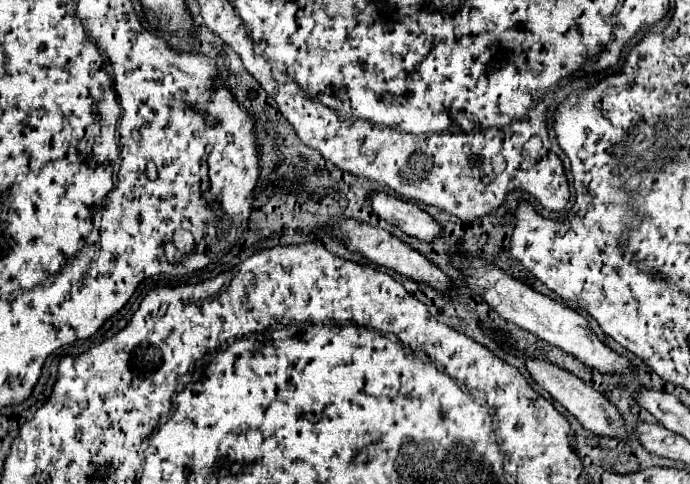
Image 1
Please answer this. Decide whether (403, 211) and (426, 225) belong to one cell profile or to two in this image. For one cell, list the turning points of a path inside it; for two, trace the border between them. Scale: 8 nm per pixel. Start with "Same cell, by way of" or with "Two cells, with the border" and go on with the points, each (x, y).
Same cell, by way of (412, 224)

